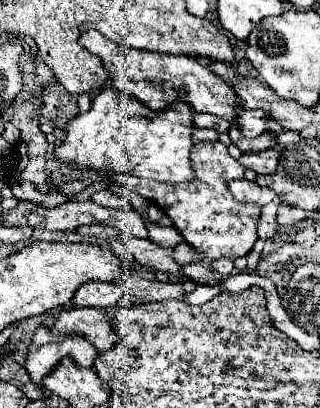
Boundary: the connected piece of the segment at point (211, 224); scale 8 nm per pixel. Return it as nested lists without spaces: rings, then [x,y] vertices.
[[[220,140],[196,142],[192,146],[190,160],[192,160],[196,178],[188,184],[178,184],[178,186],[164,186],[164,184],[156,184],[156,182],[148,184],[148,180],[138,180],[128,174],[112,176],[110,172],[106,172],[106,176],[110,180],[118,182],[120,186],[138,192],[142,198],[158,204],[164,210],[164,214],[174,222],[174,226],[178,228],[182,238],[202,256],[198,262],[186,264],[182,272],[196,284],[216,286],[216,284],[220,284],[220,280],[214,276],[214,272],[210,272],[210,264],[218,258],[236,260],[238,256],[246,256],[252,250],[254,242],[258,240],[256,224],[258,224],[260,206],[242,204],[242,202],[234,200],[234,196],[230,196],[230,188],[226,188],[226,184],[230,180],[244,178],[244,168],[242,168],[242,164],[238,164],[236,158],[232,158],[228,154],[228,148]]]

